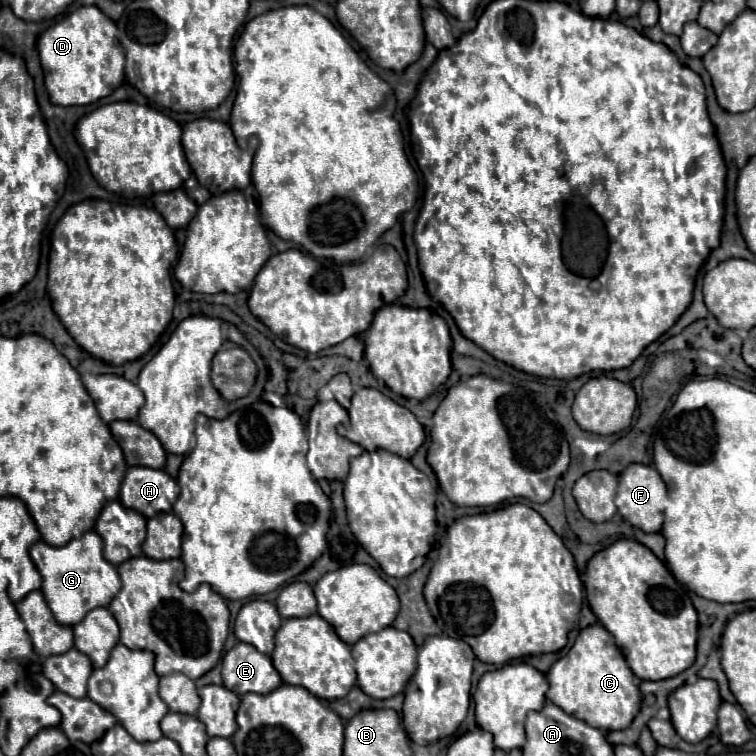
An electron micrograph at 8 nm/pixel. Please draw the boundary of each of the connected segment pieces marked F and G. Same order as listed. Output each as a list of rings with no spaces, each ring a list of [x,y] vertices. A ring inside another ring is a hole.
[[[630,464],[620,474],[618,494],[616,494],[616,506],[624,520],[628,520],[632,526],[644,530],[646,533],[662,534],[662,522],[664,522],[664,510],[668,506],[668,488],[666,482],[660,478],[658,470],[646,464]]]
[[[86,532],[82,538],[70,540],[66,546],[50,546],[44,540],[30,548],[30,556],[42,574],[42,594],[54,612],[56,620],[64,626],[78,624],[90,610],[108,606],[120,590],[120,576],[114,564],[102,554],[102,538],[96,532]]]

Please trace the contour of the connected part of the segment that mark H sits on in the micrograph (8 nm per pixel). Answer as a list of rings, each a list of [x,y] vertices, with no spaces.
[[[146,466],[128,468],[120,490],[120,502],[126,508],[138,510],[146,518],[154,518],[160,512],[170,512],[176,500],[178,484],[168,472]]]

